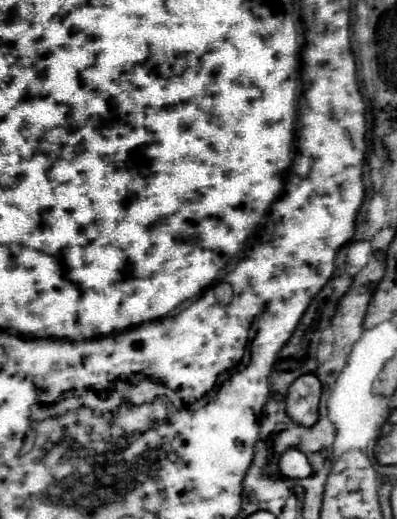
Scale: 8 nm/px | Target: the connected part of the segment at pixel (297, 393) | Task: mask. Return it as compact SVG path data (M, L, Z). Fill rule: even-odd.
M302 375L298 377L286 397L286 413L292 421L310 427L318 419L318 401L320 401L322 385L316 375Z

